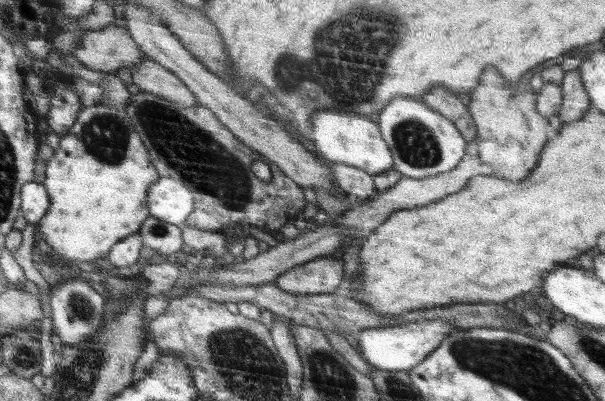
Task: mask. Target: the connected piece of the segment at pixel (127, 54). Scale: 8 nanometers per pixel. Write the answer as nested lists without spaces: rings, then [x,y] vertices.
[[[116,25],[100,31],[86,31],[81,39],[80,47],[75,49],[74,56],[91,70],[115,74],[121,67],[132,70],[141,59],[145,61],[145,53],[141,50],[139,43],[132,38],[130,30]]]

